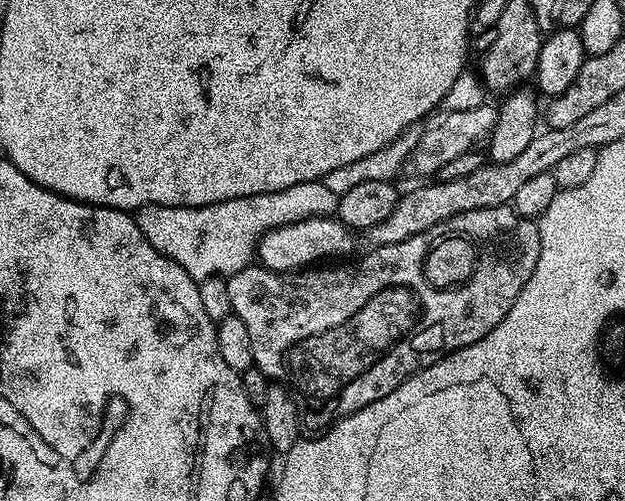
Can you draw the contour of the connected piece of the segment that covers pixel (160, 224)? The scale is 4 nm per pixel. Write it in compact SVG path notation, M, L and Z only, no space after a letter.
M249 196L210 206L138 206L139 232L163 256L175 260L199 284L207 278L228 276L254 261L257 244L268 230L308 218L324 218L335 202L249 202Z

